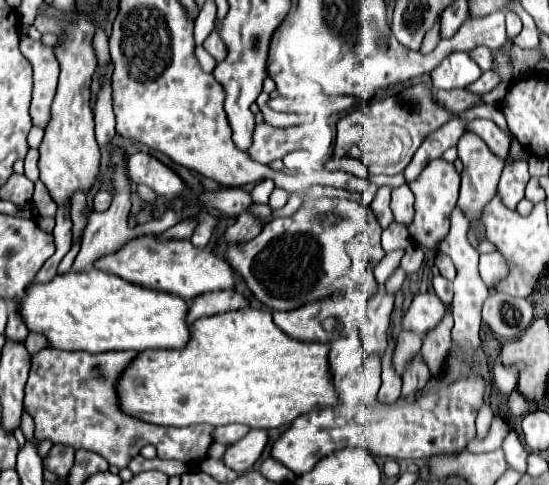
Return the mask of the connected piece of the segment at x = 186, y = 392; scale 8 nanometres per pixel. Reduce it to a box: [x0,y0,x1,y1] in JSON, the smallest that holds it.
[116,308,338,430]

